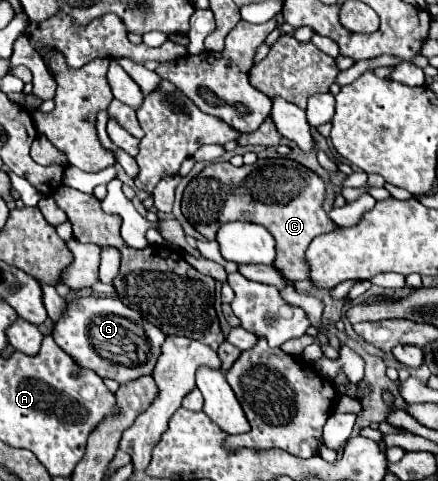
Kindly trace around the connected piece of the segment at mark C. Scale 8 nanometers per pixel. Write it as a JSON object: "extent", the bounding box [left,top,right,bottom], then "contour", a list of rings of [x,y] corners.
{"extent":[181,157,335,329],"contour":[[[277,157],[277,159],[257,159],[255,165],[241,165],[241,167],[235,167],[229,161],[217,161],[207,165],[185,187],[181,209],[183,215],[189,219],[189,223],[209,241],[215,241],[219,227],[227,221],[249,221],[269,229],[269,233],[277,241],[275,267],[289,279],[289,285],[281,291],[281,297],[287,303],[301,307],[307,313],[311,325],[319,329],[325,303],[311,295],[297,293],[292,289],[292,283],[309,278],[311,267],[305,259],[309,243],[317,235],[335,229],[329,215],[323,211],[323,201],[325,201],[325,183],[315,171],[303,167],[293,159]]]}

